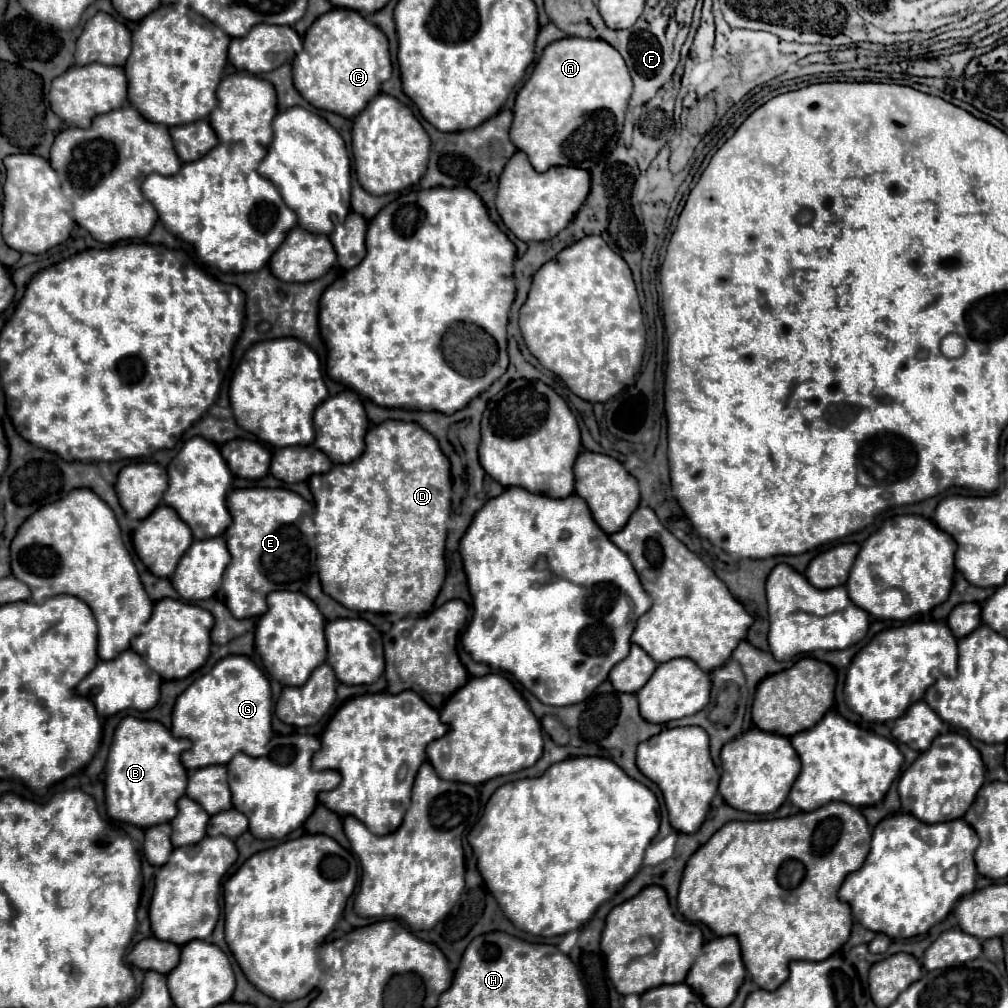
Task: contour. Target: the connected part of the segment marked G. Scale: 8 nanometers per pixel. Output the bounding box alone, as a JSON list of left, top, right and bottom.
[173,655,272,769]

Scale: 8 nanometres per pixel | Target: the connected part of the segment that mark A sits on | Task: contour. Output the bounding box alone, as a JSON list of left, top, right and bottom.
[511,37,631,171]

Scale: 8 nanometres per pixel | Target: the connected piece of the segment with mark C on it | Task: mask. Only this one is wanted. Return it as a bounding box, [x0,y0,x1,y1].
[293,9,391,117]

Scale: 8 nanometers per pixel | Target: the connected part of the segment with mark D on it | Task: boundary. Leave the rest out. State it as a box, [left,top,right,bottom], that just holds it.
[309,421,451,613]

